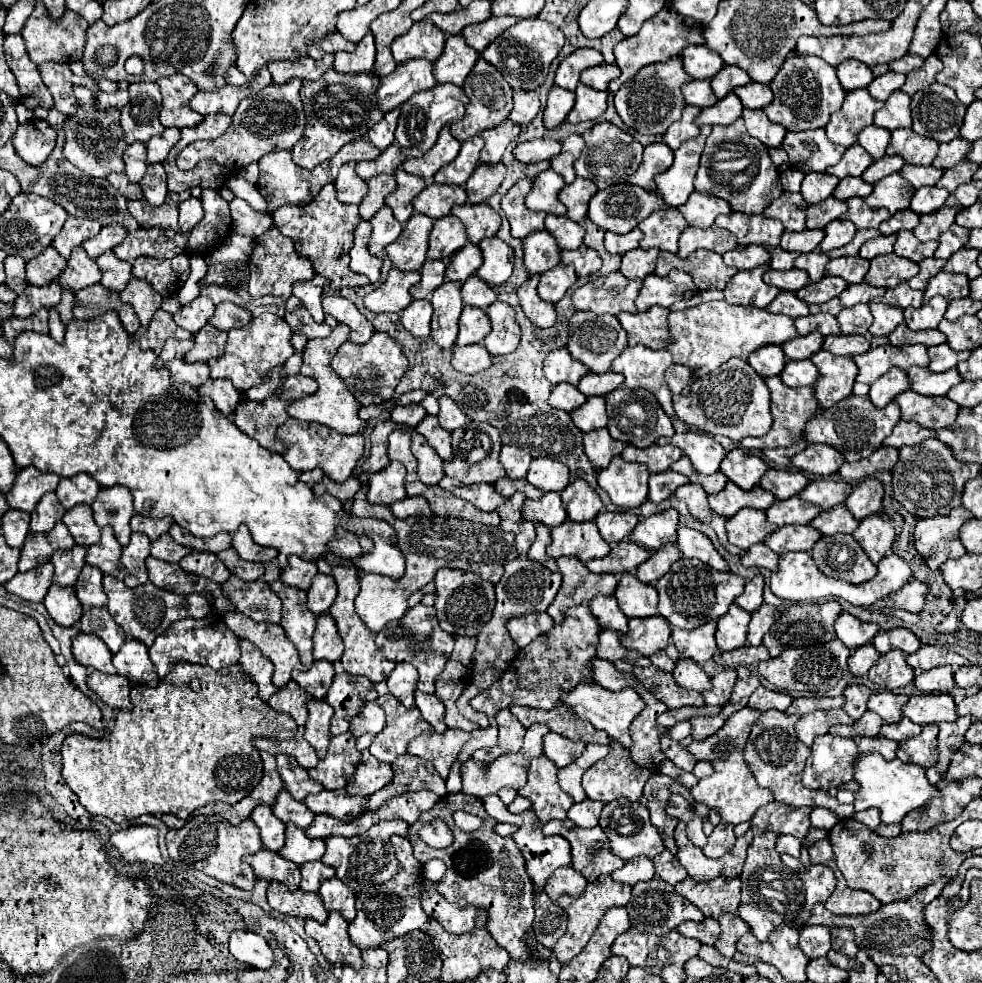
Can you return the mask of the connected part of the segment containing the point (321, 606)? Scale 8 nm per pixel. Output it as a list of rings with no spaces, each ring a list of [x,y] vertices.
[[[318,573],[312,581],[312,587],[308,589],[308,609],[314,615],[322,615],[330,609],[334,599],[336,599],[336,581],[334,581],[334,577]]]

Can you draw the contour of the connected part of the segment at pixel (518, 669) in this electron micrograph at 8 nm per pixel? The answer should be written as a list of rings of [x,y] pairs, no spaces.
[[[576,605],[566,611],[562,623],[554,623],[552,629],[538,635],[530,645],[518,651],[516,659],[512,661],[510,669],[486,691],[482,691],[478,697],[470,701],[470,705],[478,711],[484,711],[490,719],[488,729],[476,729],[472,731],[472,739],[464,745],[458,759],[460,765],[466,763],[476,749],[482,747],[494,747],[498,729],[496,729],[496,713],[510,707],[510,705],[528,705],[538,709],[552,709],[560,703],[560,695],[570,689],[570,685],[578,685],[578,681],[592,681],[590,669],[590,657],[596,655],[594,649],[598,645],[598,621],[590,613],[588,605]]]

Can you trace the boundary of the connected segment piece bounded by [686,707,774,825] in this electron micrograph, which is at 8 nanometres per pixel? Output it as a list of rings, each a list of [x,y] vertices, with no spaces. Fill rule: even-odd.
[[[744,707],[738,713],[734,713],[714,735],[706,737],[704,741],[692,741],[686,747],[686,751],[692,753],[692,757],[696,761],[708,761],[714,767],[714,773],[706,779],[700,779],[698,785],[690,789],[690,795],[696,801],[704,801],[710,809],[716,807],[720,811],[722,823],[738,825],[742,821],[750,821],[758,807],[762,807],[774,799],[770,789],[762,789],[756,783],[752,771],[748,769],[746,761],[744,761],[744,745],[746,745],[750,729],[758,717],[760,717],[758,709]]]

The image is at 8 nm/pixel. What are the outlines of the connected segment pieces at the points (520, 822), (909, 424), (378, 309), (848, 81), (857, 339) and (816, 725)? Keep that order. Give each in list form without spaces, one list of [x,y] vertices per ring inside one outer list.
[[[532,809],[514,815],[512,823],[518,825],[518,831],[512,835],[512,839],[516,841],[518,849],[522,849],[526,871],[538,887],[544,887],[550,873],[554,873],[558,867],[570,865],[568,841],[560,835],[546,837],[542,833],[542,823]]]
[[[900,421],[900,423],[896,423],[892,433],[882,443],[886,447],[900,449],[904,445],[920,445],[922,441],[926,441],[930,437],[936,437],[934,429],[926,429],[914,421]]]
[[[392,269],[388,273],[388,279],[378,289],[364,297],[364,305],[374,313],[402,313],[412,301],[408,289],[418,281],[418,271]]]
[[[844,61],[836,67],[838,81],[844,91],[854,91],[860,87],[868,87],[868,83],[874,79],[868,65],[862,65],[858,61]]]
[[[828,335],[824,339],[824,349],[834,355],[858,355],[870,349],[870,341],[864,335]]]
[[[830,709],[830,711],[812,711],[800,717],[800,721],[796,723],[796,735],[800,741],[804,741],[806,745],[812,745],[814,737],[824,735],[830,725],[834,723],[854,723],[842,709]]]

